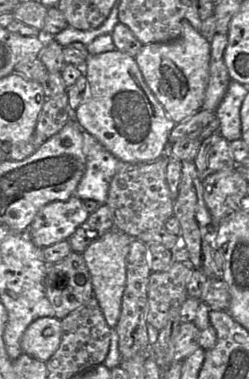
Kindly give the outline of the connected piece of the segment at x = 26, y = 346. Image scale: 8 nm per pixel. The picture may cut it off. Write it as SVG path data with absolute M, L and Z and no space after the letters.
M57 317L38 318L27 327L21 338L22 353L46 362L58 349L61 336L61 320Z

